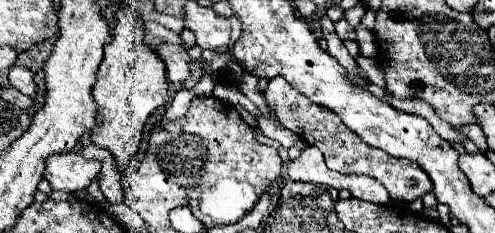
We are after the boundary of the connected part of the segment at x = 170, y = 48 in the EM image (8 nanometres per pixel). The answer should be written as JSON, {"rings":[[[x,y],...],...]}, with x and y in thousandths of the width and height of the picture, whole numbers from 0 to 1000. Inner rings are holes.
{"rings":[[[293,94],[293,189],[305,189],[305,215],[313,215],[321,232],[321,249],[329,249],[333,300],[337,300],[337,343],[341,352],[370,352],[370,335],[382,335],[382,232],[378,215],[366,197],[366,163],[317,103],[317,94]]]}

